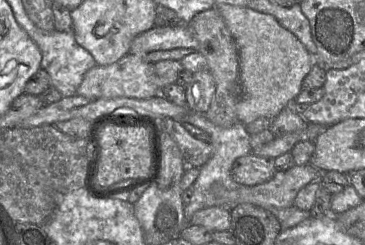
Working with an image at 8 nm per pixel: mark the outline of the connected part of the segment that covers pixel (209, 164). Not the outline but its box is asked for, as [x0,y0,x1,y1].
[184,111,251,224]

